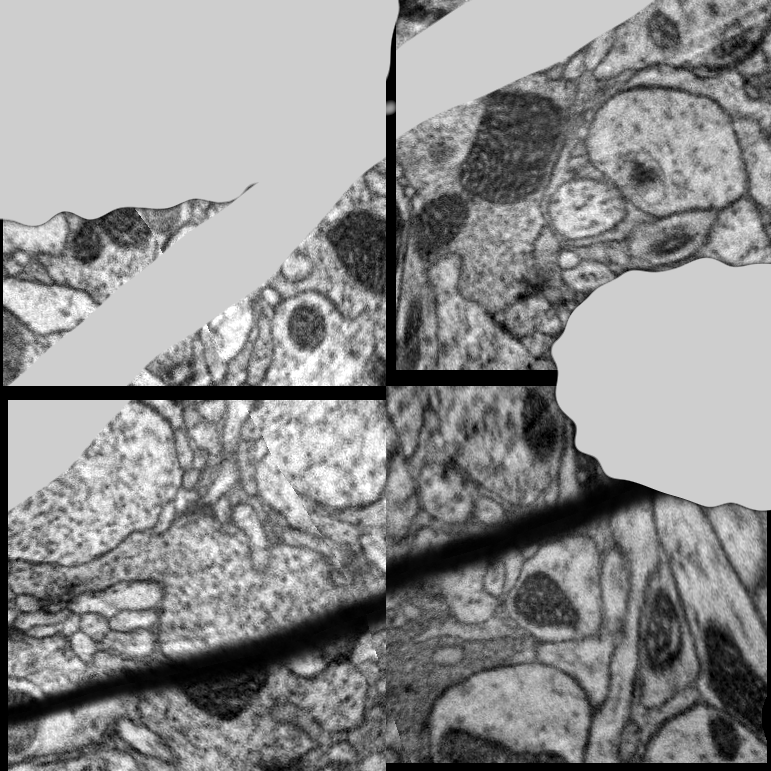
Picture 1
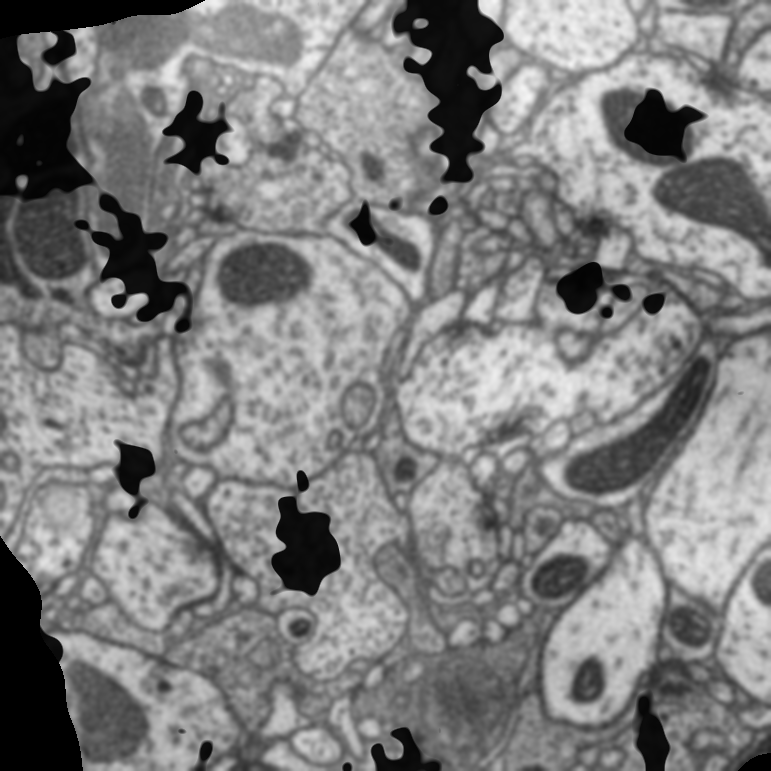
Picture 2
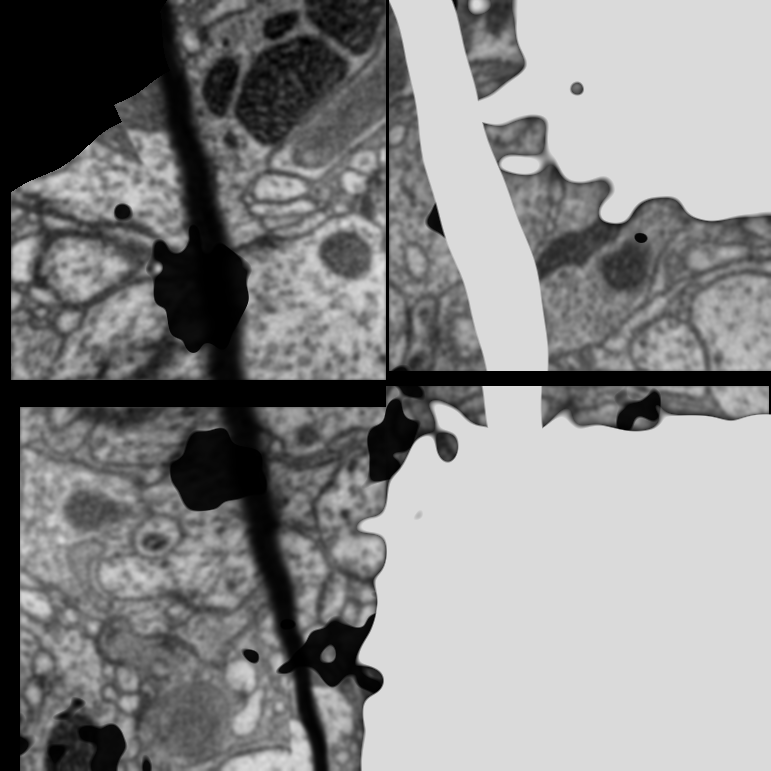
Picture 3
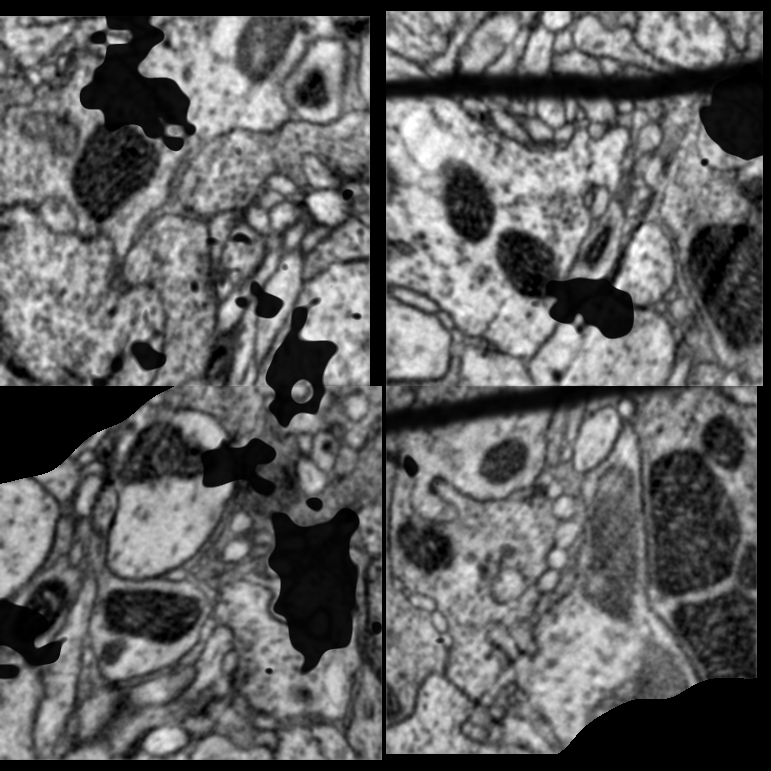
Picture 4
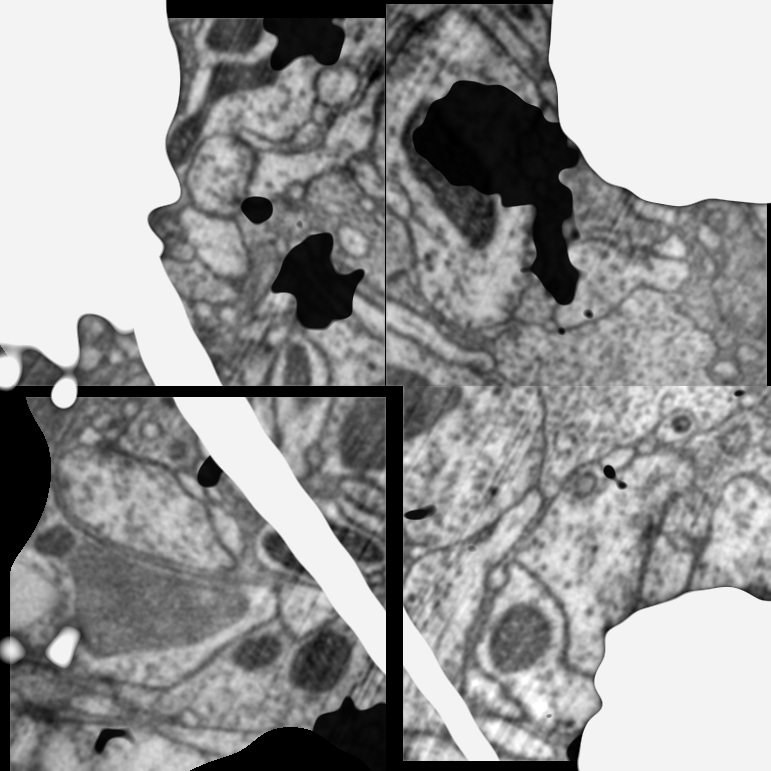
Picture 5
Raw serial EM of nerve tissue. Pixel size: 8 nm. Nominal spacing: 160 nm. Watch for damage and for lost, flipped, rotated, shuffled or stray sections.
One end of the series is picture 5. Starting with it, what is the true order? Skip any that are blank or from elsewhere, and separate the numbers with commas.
5, 2, 3, 4, 1

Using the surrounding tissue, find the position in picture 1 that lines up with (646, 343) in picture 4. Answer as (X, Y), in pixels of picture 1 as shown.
(620, 144)

